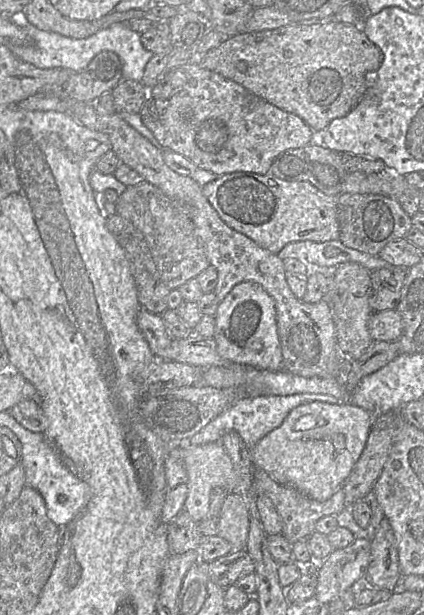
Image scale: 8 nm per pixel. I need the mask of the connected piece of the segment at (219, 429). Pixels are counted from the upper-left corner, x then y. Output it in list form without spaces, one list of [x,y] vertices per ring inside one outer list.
[[[298,393],[285,396],[269,395],[242,399],[210,421],[200,432],[191,437],[188,443],[203,445],[211,442],[221,442],[221,438],[226,432],[236,431],[247,448],[251,450],[263,437],[279,427],[292,409],[301,404],[313,401],[330,404],[340,402],[338,398],[332,395],[310,393]]]

